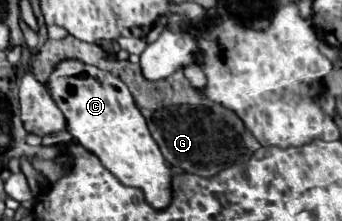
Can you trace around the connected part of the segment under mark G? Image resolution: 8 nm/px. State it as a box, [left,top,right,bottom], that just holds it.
[32,35,260,177]

